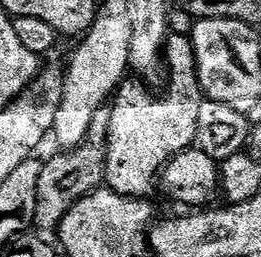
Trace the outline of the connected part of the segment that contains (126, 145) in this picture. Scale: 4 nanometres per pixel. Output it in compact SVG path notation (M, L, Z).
M174 33L168 34L165 44L165 60L167 59L167 71L171 74L171 80L167 83L167 95L154 95L145 84L139 79L127 77L120 83L118 90L115 91L113 98L110 100L112 107L112 117L109 122L107 145L105 150L105 183L110 190L115 191L120 195L123 191L130 191L131 199L142 199L150 196L150 191L154 189L155 183L160 182L161 172L166 168L167 164L172 159L184 154L194 144L195 134L197 133L197 117L199 116L199 105L201 102L201 92L199 90L199 74L197 73L197 65L195 64L195 50L191 44L190 38L186 35L177 35Z

